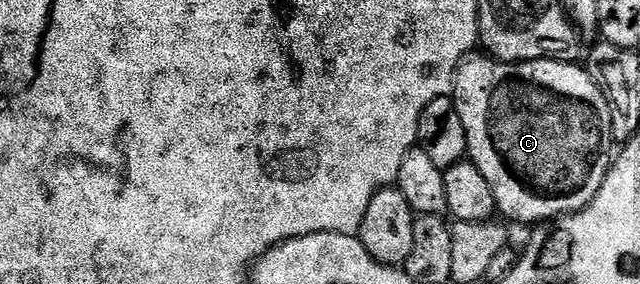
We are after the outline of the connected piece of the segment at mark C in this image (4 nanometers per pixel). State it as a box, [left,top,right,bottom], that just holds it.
[451,54,614,226]

